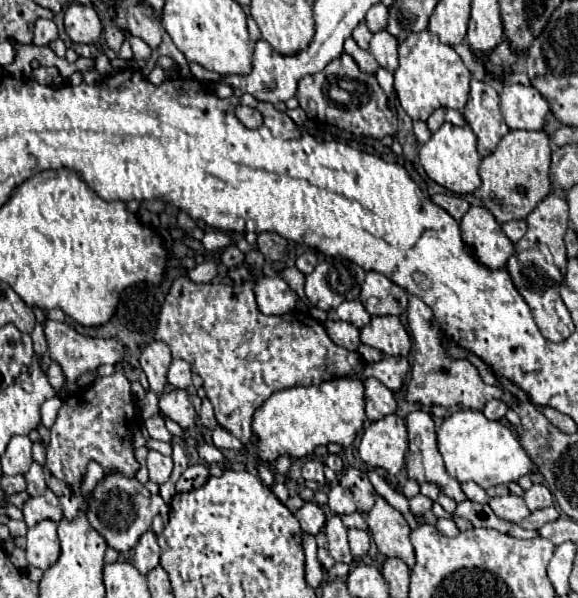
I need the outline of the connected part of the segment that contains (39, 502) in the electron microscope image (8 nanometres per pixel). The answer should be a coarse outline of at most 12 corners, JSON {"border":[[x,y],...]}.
{"border":[[47,489],[39,497],[23,503],[27,527],[43,519],[59,523],[63,519],[61,503]]}

